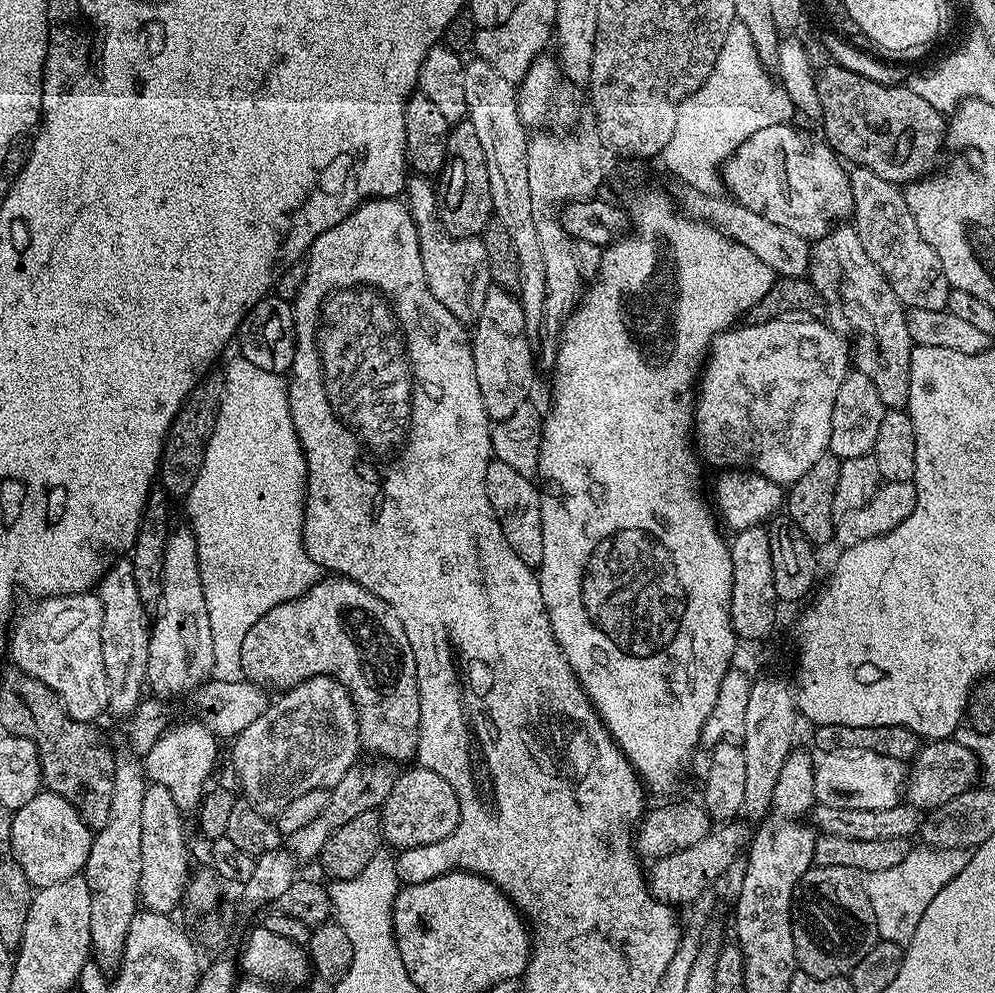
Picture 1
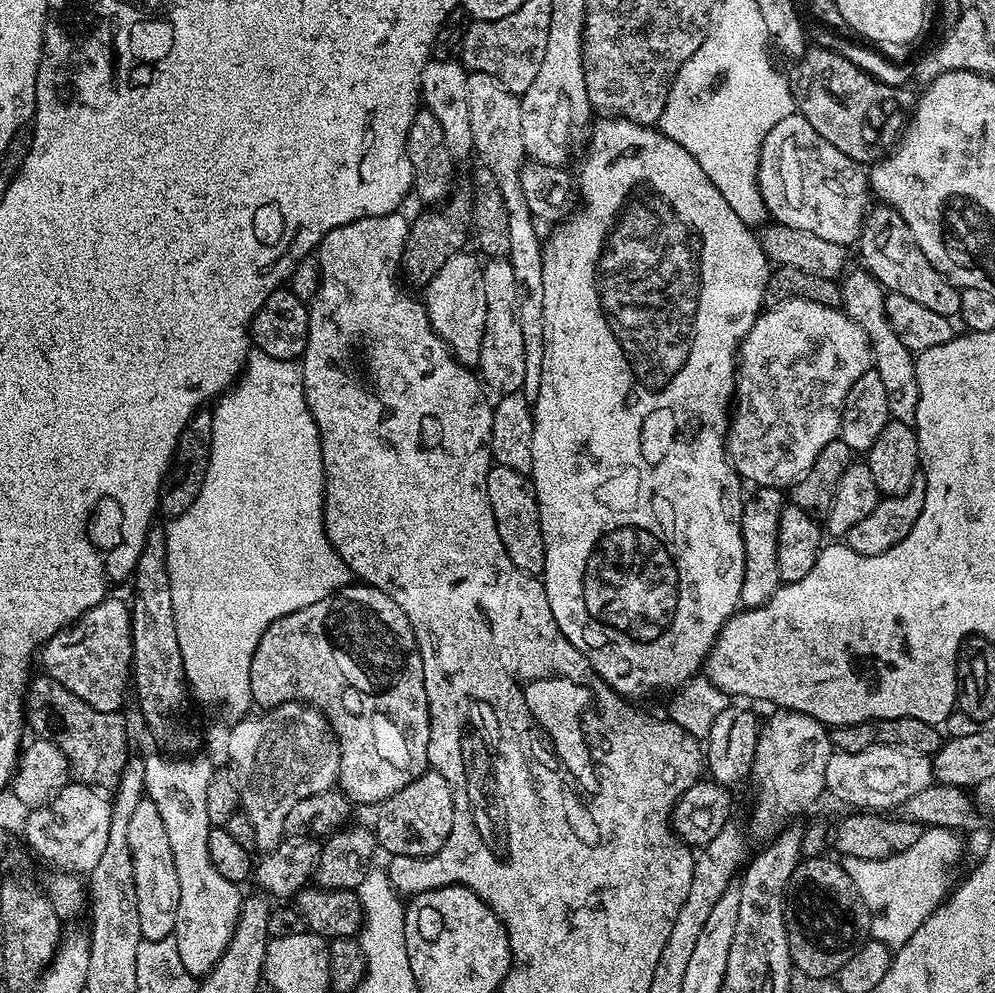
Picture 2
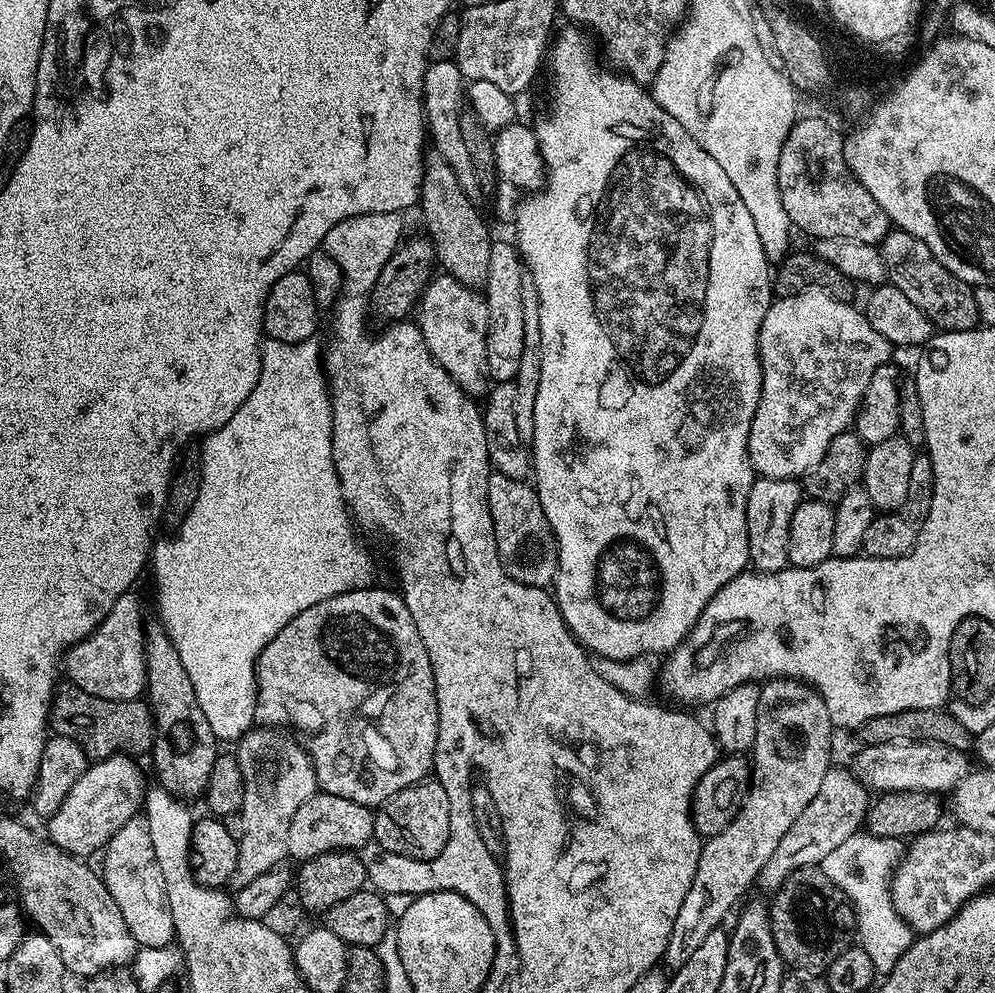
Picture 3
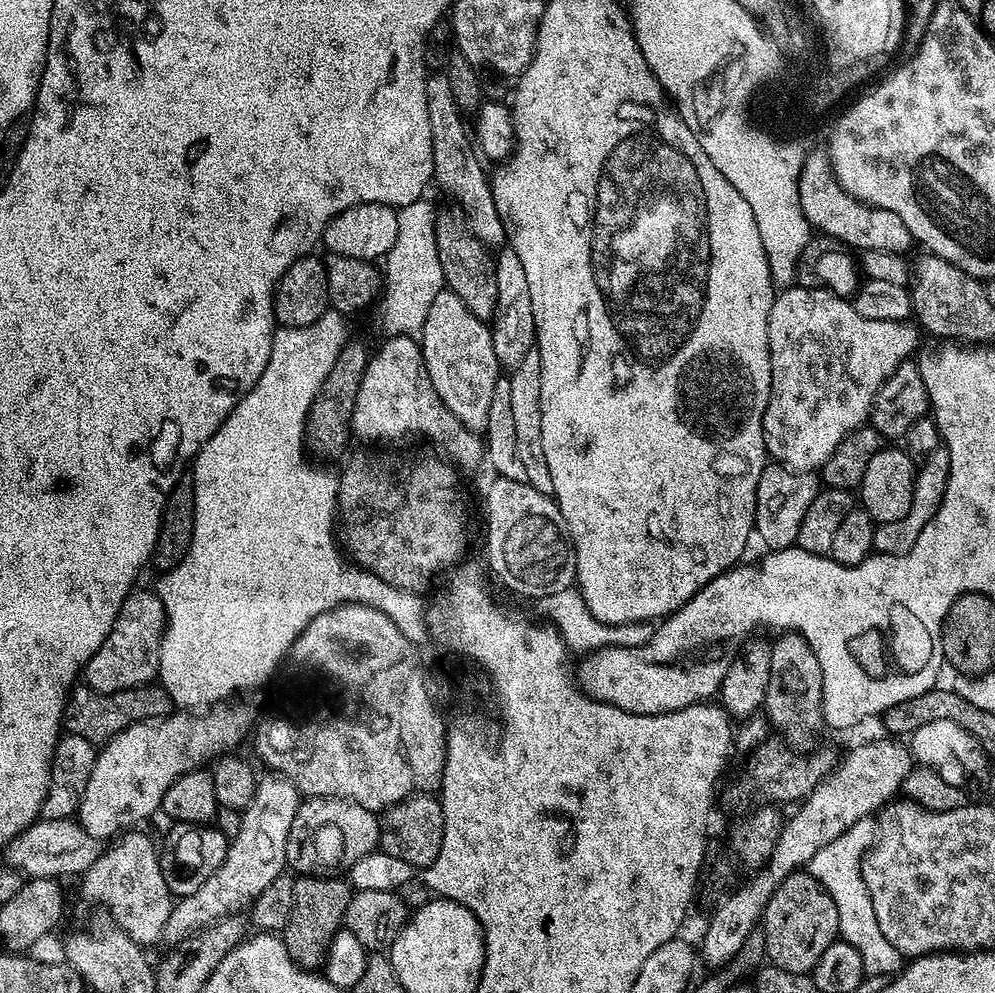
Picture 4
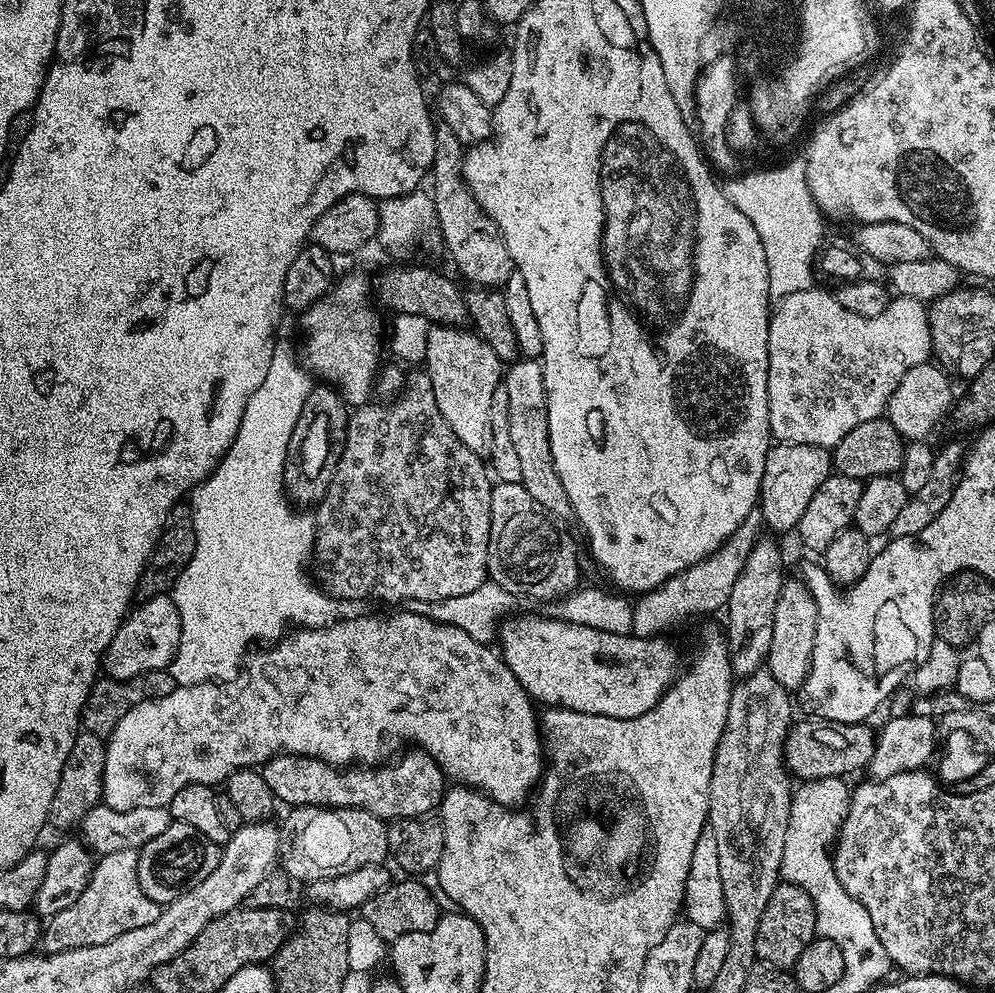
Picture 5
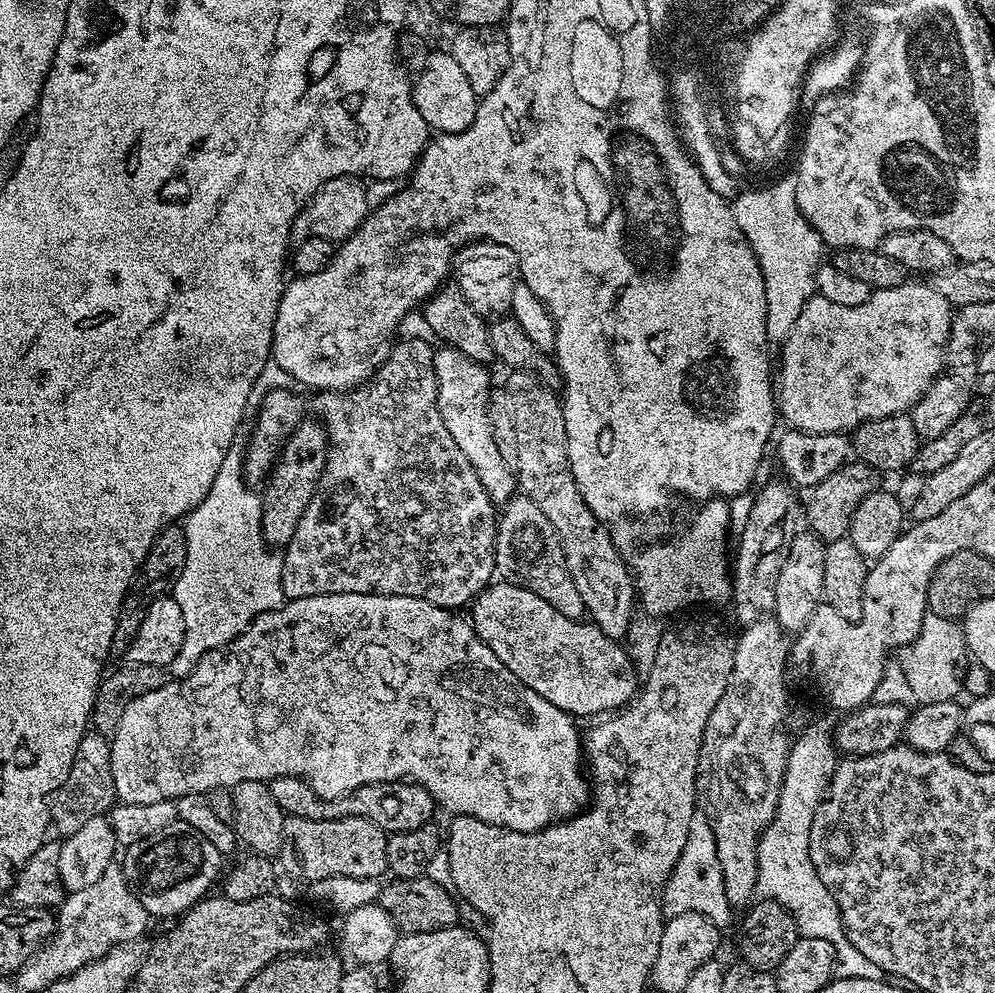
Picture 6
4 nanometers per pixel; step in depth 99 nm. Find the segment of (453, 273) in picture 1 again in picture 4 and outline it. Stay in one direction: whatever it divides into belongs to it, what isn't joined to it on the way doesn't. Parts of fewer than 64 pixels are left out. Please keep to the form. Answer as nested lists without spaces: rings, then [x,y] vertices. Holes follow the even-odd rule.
[[[445,290],[434,298],[430,314],[421,330],[418,343],[424,355],[424,365],[430,374],[430,382],[442,398],[442,402],[466,426],[466,430],[477,434],[488,431],[490,422],[490,398],[494,386],[502,374],[498,358],[494,354],[492,329],[466,308],[461,298]]]

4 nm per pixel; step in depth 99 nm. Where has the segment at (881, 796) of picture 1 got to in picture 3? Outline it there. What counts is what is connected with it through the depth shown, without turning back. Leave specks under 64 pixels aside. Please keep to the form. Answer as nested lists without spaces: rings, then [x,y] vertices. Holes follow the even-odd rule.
[[[929,740],[886,742],[861,747],[856,756],[854,771],[864,787],[873,793],[892,791],[926,791],[939,794],[951,793],[970,771],[968,756],[945,744]]]

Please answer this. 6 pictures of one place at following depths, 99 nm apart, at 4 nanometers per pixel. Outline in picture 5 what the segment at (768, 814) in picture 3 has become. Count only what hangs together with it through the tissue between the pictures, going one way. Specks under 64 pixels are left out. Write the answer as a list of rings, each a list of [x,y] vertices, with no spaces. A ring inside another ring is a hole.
[[[785,579],[778,606],[774,610],[774,638],[770,638],[770,654],[766,661],[767,671],[772,671],[772,676],[784,688],[803,689],[804,680],[808,677],[808,672],[812,668],[812,657],[816,655],[816,637],[820,627],[820,615],[816,609],[814,598],[810,590],[805,586],[803,579]]]

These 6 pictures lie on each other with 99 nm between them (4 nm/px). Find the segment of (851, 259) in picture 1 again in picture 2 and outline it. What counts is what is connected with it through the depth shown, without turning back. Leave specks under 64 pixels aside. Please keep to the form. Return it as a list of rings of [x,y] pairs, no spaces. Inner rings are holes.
[[[862,268],[856,272],[849,271],[841,283],[841,305],[852,321],[858,322],[868,335],[871,343],[873,369],[882,379],[886,391],[886,402],[889,417],[903,425],[914,426],[917,418],[918,380],[915,355],[906,350],[898,336],[890,327],[885,316],[885,289],[880,283]]]

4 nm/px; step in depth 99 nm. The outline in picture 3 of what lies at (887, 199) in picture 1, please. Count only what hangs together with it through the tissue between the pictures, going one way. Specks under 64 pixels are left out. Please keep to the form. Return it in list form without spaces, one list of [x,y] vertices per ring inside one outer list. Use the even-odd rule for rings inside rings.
[[[889,230],[878,247],[886,262],[889,283],[902,290],[902,294],[918,306],[937,329],[957,332],[979,325],[975,289],[946,270],[946,266],[930,254],[930,246],[926,246],[926,242],[914,238],[914,234],[909,232]]]

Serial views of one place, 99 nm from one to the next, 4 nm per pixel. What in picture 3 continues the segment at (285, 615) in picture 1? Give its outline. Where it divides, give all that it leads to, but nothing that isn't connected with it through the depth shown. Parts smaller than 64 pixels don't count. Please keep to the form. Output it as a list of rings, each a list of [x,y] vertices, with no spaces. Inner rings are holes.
[[[380,587],[359,588],[353,592],[338,594],[334,598],[326,598],[326,602],[318,602],[318,606],[310,606],[310,610],[302,610],[302,614],[286,622],[286,626],[282,626],[282,630],[278,630],[278,634],[274,634],[270,642],[266,642],[262,654],[256,660],[255,723],[260,726],[291,726],[301,737],[308,736],[306,747],[316,771],[317,789],[338,798],[350,798],[350,802],[358,802],[373,810],[385,804],[394,794],[398,794],[398,790],[406,790],[406,786],[418,783],[433,771],[438,738],[438,698],[430,654],[426,646],[422,646],[422,634],[418,634],[418,626],[414,626],[414,618],[410,618],[410,610],[404,597],[399,591],[392,589],[391,592],[388,588]]]

